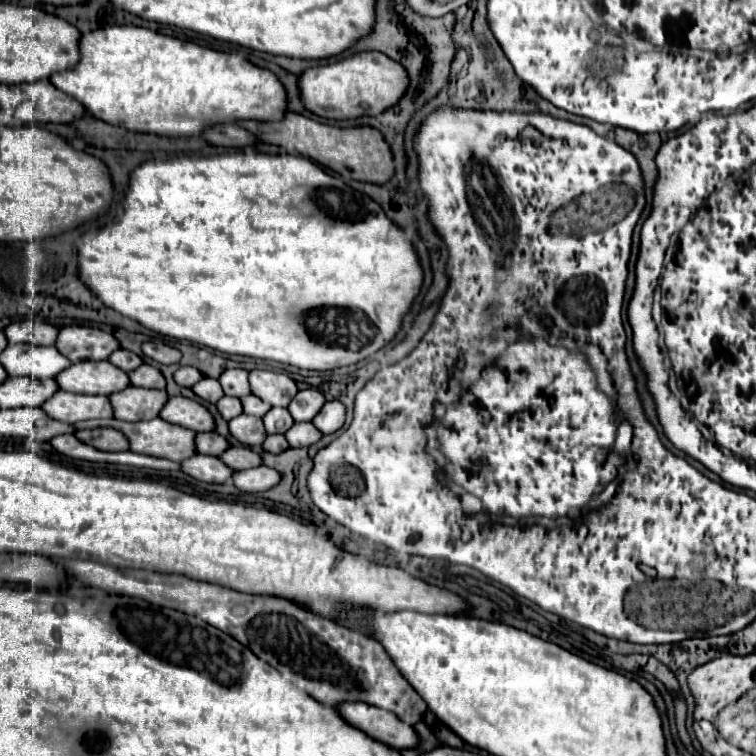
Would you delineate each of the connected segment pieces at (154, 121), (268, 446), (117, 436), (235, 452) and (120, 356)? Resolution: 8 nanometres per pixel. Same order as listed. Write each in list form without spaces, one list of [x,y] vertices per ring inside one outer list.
[[[133,25],[101,27],[81,35],[79,53],[81,57],[71,69],[53,73],[49,81],[59,91],[77,99],[93,117],[129,131],[169,137],[199,135],[205,125],[213,123],[231,123],[237,119],[279,121],[287,107],[285,89],[271,71],[259,69],[239,55],[205,49],[191,41],[167,37],[151,29]]]
[[[267,435],[267,439],[263,441],[263,449],[267,453],[279,453],[279,451],[289,449],[289,443],[283,435]]]
[[[101,427],[101,429],[89,429],[89,431],[75,431],[75,437],[95,449],[101,451],[125,451],[129,449],[129,441],[125,435],[117,429]]]
[[[229,447],[227,451],[223,451],[219,455],[219,459],[233,471],[241,471],[241,469],[251,469],[261,465],[261,459],[257,453],[253,453],[249,447]]]
[[[117,349],[117,351],[113,351],[113,353],[109,355],[109,359],[107,359],[107,361],[109,361],[109,363],[113,363],[115,367],[123,369],[125,373],[127,373],[127,371],[137,369],[137,367],[143,363],[143,359],[141,359],[139,355],[131,353],[131,351],[125,351],[125,349]]]

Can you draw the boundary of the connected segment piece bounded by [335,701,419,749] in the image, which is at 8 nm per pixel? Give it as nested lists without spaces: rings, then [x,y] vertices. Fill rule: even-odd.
[[[345,701],[335,705],[335,711],[353,727],[361,729],[363,733],[367,733],[369,737],[373,737],[379,743],[385,743],[393,749],[409,749],[415,747],[419,743],[417,733],[413,731],[411,725],[401,723],[397,719],[397,715],[361,703],[361,701]]]

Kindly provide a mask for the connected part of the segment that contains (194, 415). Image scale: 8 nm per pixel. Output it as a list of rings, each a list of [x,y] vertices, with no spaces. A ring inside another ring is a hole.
[[[169,397],[167,403],[163,405],[159,417],[169,423],[187,427],[195,433],[213,431],[213,427],[215,427],[211,413],[201,403],[187,399],[187,397]]]

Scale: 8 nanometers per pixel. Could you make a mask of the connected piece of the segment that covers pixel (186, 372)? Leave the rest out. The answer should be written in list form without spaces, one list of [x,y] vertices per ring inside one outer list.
[[[179,367],[173,375],[175,383],[177,385],[183,385],[183,387],[193,387],[193,383],[197,383],[203,375],[195,369],[195,367]]]

